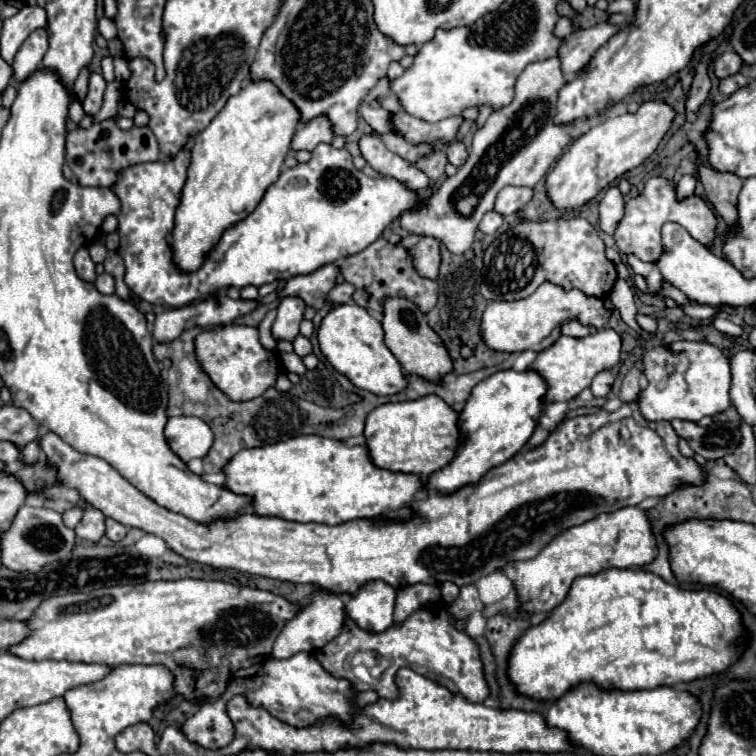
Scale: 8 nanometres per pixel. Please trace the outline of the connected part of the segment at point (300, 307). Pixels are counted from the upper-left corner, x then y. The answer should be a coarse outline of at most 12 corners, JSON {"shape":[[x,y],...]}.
{"shape":[[286,296],[272,324],[276,340],[294,340],[304,300]]}

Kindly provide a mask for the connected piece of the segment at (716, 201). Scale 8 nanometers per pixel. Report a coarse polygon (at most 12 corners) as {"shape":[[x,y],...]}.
{"shape":[[700,166],[700,180],[714,210],[736,224],[738,176]]}

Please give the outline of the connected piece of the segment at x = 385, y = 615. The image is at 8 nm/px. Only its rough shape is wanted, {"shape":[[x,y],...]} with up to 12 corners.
{"shape":[[366,582],[346,614],[368,632],[394,622],[396,588]]}

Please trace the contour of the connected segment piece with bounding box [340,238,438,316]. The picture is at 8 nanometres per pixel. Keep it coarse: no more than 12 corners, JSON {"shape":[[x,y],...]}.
{"shape":[[378,238],[340,262],[358,306],[386,298],[436,306],[436,282],[416,276],[408,250]]}

